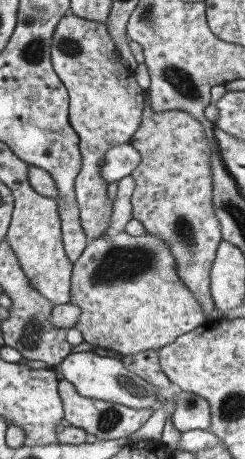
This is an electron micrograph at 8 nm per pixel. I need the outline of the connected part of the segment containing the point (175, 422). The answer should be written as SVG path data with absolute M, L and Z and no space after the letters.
M181 390L172 399L175 400L176 406L170 421L176 431L209 429L211 416L209 405L201 395Z

